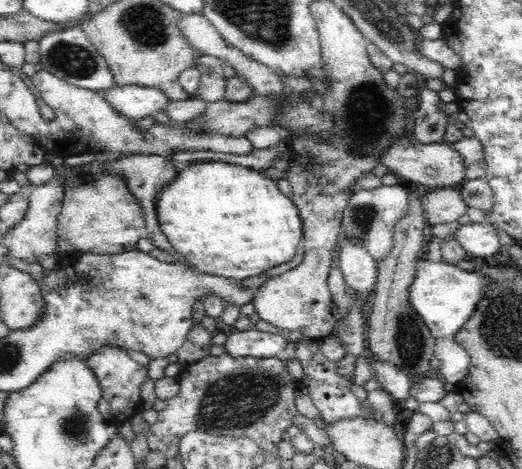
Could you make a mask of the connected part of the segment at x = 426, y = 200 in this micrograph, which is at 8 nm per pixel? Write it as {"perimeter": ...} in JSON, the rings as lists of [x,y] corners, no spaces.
{"perimeter":[[[459,186],[437,188],[422,197],[422,205],[429,224],[449,224],[467,213]]]}

